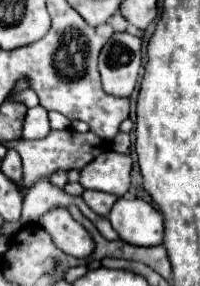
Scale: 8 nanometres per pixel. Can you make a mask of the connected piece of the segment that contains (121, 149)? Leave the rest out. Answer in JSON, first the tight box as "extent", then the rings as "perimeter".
{"extent":[112,133,130,153],"perimeter":[[[118,133],[116,137],[114,137],[114,141],[112,141],[112,149],[114,151],[118,151],[118,153],[130,153],[130,135],[128,133]]]}

